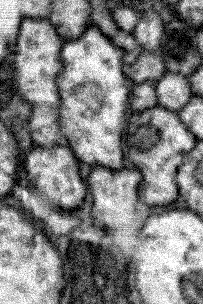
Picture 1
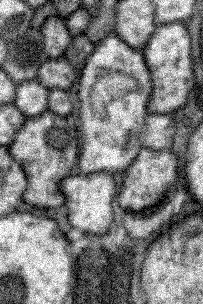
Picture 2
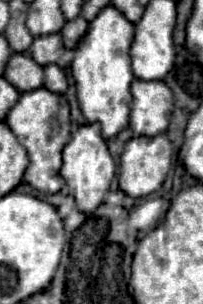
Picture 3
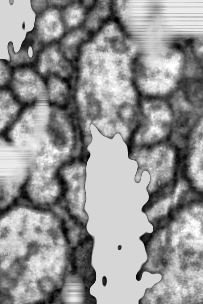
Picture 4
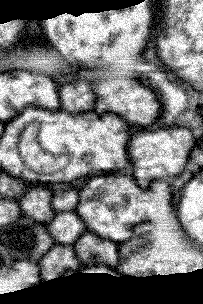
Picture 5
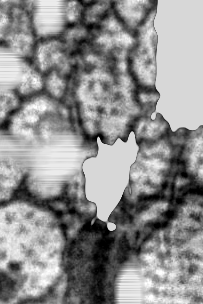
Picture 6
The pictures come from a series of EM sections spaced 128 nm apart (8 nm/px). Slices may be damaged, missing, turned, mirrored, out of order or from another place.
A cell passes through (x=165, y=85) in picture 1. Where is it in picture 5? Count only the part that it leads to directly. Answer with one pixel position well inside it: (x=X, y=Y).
(x=66, y=227)

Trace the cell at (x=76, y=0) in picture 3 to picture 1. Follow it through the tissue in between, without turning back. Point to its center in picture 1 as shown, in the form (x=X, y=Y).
(x=125, y=19)

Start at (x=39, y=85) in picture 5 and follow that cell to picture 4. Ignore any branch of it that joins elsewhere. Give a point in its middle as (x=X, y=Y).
(x=160, y=70)

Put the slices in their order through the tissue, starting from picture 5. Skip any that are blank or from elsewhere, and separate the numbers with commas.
5, 2, 1, 4, 6, 3

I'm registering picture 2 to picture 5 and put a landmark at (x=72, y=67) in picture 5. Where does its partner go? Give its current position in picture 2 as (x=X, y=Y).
(x=190, y=136)

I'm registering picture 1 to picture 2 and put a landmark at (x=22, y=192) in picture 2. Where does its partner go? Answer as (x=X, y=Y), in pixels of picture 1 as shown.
(x=180, y=192)

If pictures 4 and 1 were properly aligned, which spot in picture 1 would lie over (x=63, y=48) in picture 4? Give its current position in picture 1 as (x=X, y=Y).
(x=139, y=48)

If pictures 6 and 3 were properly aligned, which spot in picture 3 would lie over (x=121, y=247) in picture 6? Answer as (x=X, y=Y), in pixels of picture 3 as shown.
(x=121, y=247)

